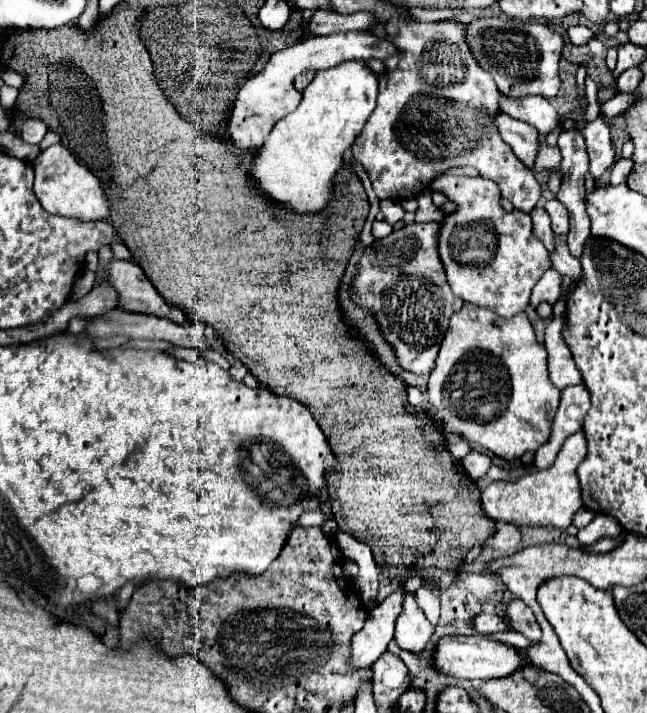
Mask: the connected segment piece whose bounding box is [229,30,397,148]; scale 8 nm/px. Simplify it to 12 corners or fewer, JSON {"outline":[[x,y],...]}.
{"outline":[[369,30],[313,36],[275,52],[239,90],[229,140],[261,146],[293,112],[293,80],[345,60],[385,60]]}

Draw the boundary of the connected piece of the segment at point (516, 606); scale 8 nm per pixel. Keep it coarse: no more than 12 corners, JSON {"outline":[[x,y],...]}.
{"outline":[[509,600],[509,626],[529,640],[541,638],[535,614],[521,600]]}

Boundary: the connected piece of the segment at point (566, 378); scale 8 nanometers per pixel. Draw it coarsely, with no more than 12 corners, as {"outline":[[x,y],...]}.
{"outline":[[565,314],[549,320],[549,376],[559,390],[583,382],[561,334]]}

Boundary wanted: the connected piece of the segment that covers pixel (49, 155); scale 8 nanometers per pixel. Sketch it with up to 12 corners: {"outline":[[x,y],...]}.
{"outline":[[63,144],[35,162],[35,196],[49,214],[109,218],[99,178]]}

